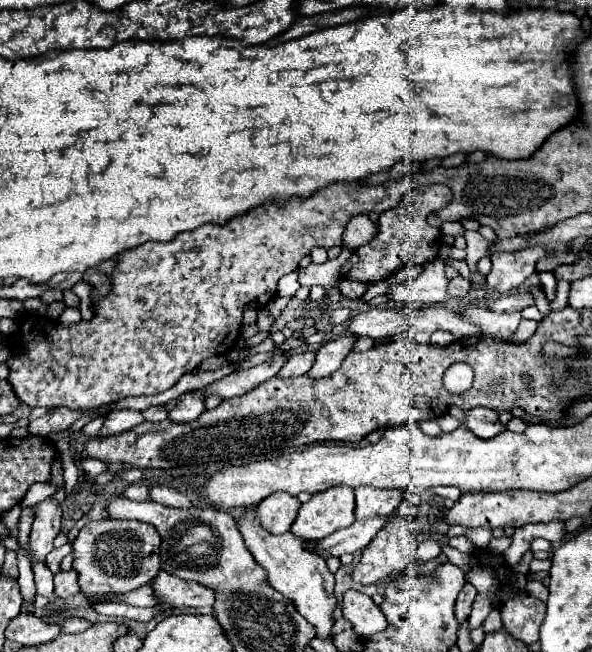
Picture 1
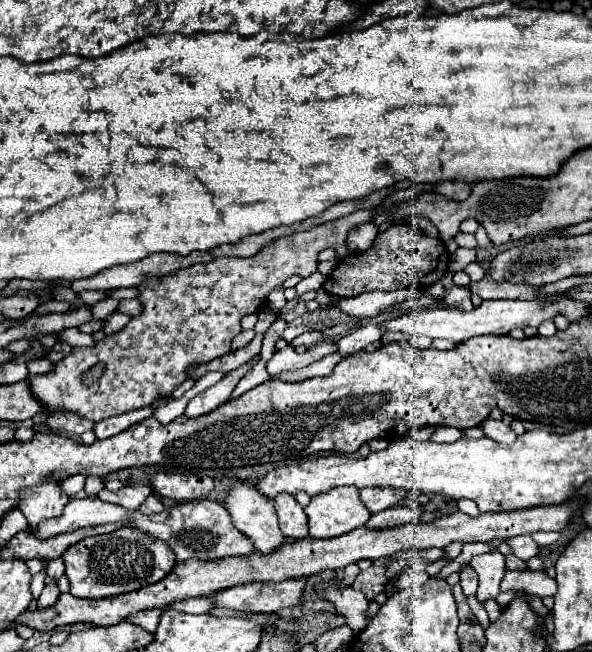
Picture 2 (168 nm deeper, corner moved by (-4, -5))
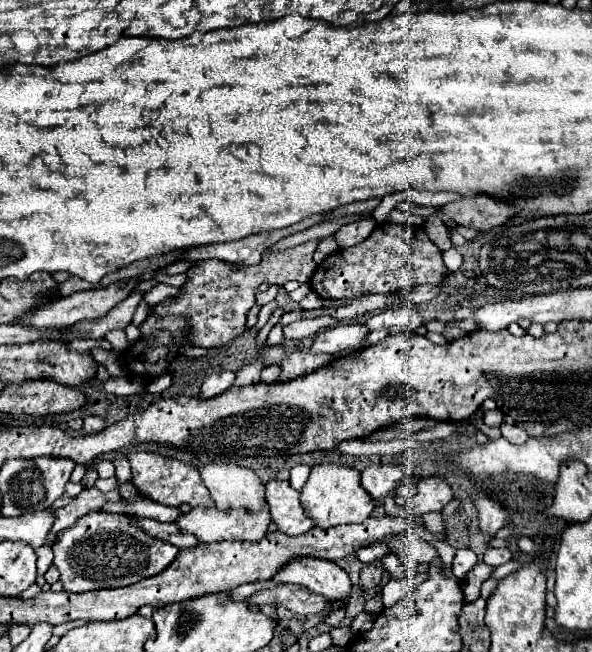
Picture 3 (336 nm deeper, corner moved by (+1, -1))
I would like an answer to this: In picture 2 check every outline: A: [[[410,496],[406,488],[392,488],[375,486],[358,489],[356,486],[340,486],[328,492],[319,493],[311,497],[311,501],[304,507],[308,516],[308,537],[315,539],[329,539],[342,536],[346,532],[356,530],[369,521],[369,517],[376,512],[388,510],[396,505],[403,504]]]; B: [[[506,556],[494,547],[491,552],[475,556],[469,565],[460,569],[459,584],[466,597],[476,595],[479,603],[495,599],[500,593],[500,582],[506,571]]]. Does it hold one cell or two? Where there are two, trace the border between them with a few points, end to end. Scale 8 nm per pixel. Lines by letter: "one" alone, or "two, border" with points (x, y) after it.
A: two, border (360, 489), (359, 499), (372, 513)
B: two, border (470, 565), (477, 574), (476, 594)

